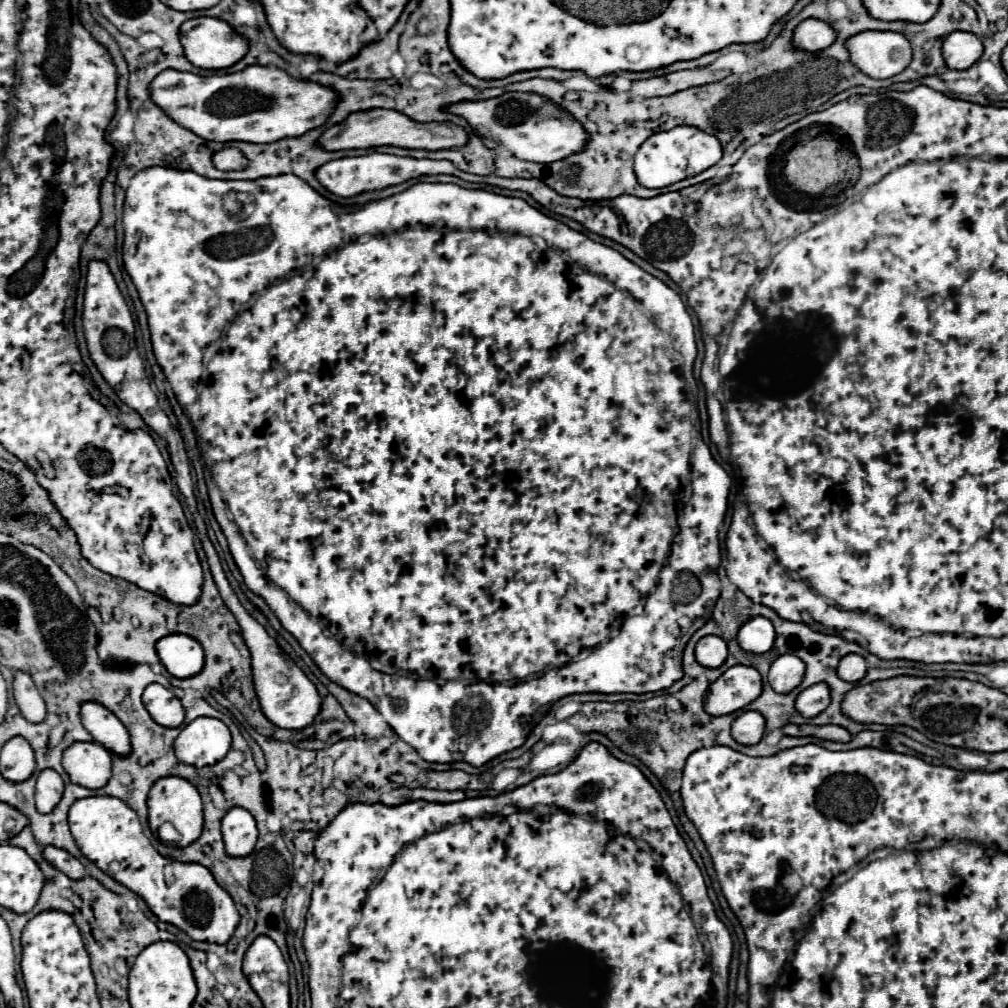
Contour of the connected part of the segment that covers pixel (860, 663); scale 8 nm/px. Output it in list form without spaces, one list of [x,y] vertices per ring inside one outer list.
[[[847,654],[839,660],[837,674],[845,682],[859,682],[867,672],[867,662],[859,654]]]

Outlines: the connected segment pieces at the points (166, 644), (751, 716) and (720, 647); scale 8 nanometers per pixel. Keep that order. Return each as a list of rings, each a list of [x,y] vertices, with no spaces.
[[[169,634],[157,642],[157,654],[171,676],[191,678],[203,668],[203,648],[185,634]]]
[[[745,712],[737,716],[731,724],[731,736],[739,744],[757,744],[765,734],[765,718],[759,712]]]
[[[705,636],[695,646],[695,658],[705,668],[719,668],[727,658],[727,644],[719,636]]]

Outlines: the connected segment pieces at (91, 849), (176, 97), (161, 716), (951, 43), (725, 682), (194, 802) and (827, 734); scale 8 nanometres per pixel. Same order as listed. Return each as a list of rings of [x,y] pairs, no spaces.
[[[91,796],[75,802],[69,808],[69,828],[83,856],[113,880],[139,894],[161,922],[177,926],[193,940],[229,942],[241,920],[231,896],[215,882],[205,866],[163,858],[143,834],[137,814],[123,800]]]
[[[247,66],[235,74],[223,76],[199,76],[193,72],[179,72],[179,70],[163,70],[155,82],[151,82],[151,98],[155,104],[167,112],[175,122],[193,130],[197,136],[215,142],[257,142],[269,144],[281,138],[297,138],[305,132],[319,128],[327,122],[337,106],[337,92],[329,86],[323,86],[313,80],[293,80],[283,68],[277,66]]]
[[[149,684],[143,692],[143,704],[151,718],[165,726],[165,728],[177,728],[183,724],[185,708],[181,702],[173,696],[171,690],[163,688],[161,684]]]
[[[951,32],[943,40],[943,58],[953,70],[971,68],[983,54],[983,42],[971,32]]]
[[[731,666],[707,690],[705,710],[711,716],[731,714],[761,694],[761,676],[753,666]]]
[[[167,776],[161,778],[159,782],[153,784],[153,788],[149,790],[149,798],[147,798],[147,806],[149,806],[149,826],[153,832],[157,832],[157,828],[163,822],[171,822],[175,826],[175,830],[181,834],[179,842],[169,842],[171,846],[189,846],[193,844],[203,830],[203,804],[201,804],[201,796],[197,792],[197,788],[187,782],[185,778],[177,778],[177,776]]]
[[[787,724],[783,726],[783,734],[787,736],[817,736],[821,740],[833,740],[833,742],[849,742],[851,734],[847,734],[847,730],[843,730],[841,726],[795,726],[795,724]]]

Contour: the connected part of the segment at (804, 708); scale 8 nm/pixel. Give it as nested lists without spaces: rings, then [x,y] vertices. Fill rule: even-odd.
[[[819,682],[819,684],[809,686],[807,690],[803,690],[795,698],[795,708],[801,716],[813,718],[813,716],[821,714],[827,708],[827,702],[831,702],[829,690],[827,690],[827,686],[823,686],[823,682]]]

